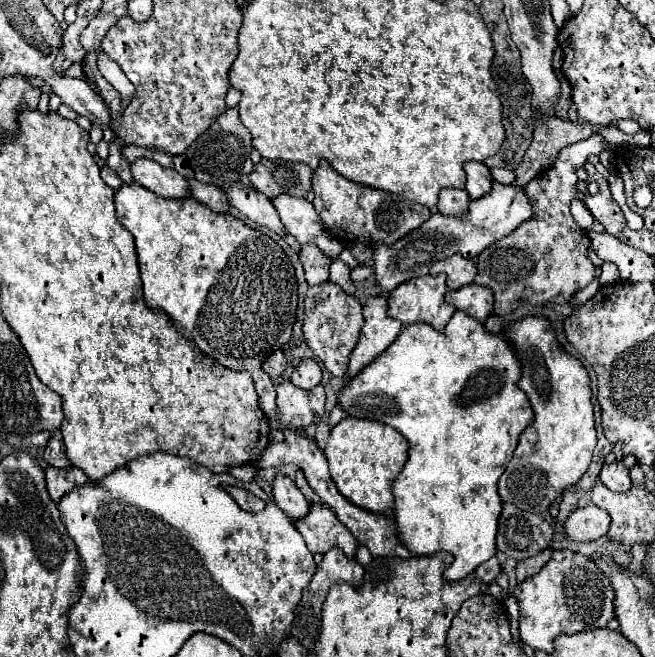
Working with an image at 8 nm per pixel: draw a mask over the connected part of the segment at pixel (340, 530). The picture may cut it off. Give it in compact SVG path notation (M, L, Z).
M312 503L308 515L304 519L296 519L294 527L300 531L312 553L326 553L332 547L340 547L346 557L352 559L356 555L358 541L338 521L334 511L320 503Z

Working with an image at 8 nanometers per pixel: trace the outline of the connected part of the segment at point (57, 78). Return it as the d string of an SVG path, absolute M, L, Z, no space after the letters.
M54 73L48 79L48 85L52 91L66 103L70 105L78 115L88 117L96 125L110 125L108 117L108 107L106 103L90 89L86 81L80 79L70 79L66 75Z

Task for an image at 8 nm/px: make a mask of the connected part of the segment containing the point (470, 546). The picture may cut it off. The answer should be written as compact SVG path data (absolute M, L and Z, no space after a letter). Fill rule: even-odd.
M456 311L454 317L451 317L450 321L448 321L444 333L438 333L436 329L432 329L426 323L414 323L414 325L402 327L402 331L396 337L396 341L382 355L378 355L378 359L368 363L356 377L346 381L346 385L338 393L338 405L348 413L348 417L356 417L356 419L362 417L362 419L370 419L370 421L388 423L408 439L408 443L410 443L408 459L406 459L402 471L396 475L396 479L392 483L394 523L396 523L396 529L398 529L396 535L398 535L400 543L412 555L426 555L426 551L448 551L448 553L452 553L454 561L444 571L444 579L450 581L450 583L456 583L456 581L464 579L464 577L468 577L480 563L484 563L484 561L488 561L490 557L496 555L494 539L496 539L496 529L498 529L498 517L500 517L500 511L502 511L500 509L502 501L500 501L500 495L498 495L498 477L504 473L508 461L512 459L512 451L514 451L514 447L518 443L518 435L534 419L526 393L522 389L518 389L518 385L516 385L518 379L520 379L520 365L516 361L516 355L508 347L508 343L502 337L488 333L478 319L472 319L464 311Z

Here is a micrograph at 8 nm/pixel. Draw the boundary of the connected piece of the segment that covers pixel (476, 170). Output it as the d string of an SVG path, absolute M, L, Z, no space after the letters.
M468 161L468 163L464 163L464 171L466 171L466 191L468 191L470 199L480 199L482 195L486 195L492 189L490 169L484 163Z

